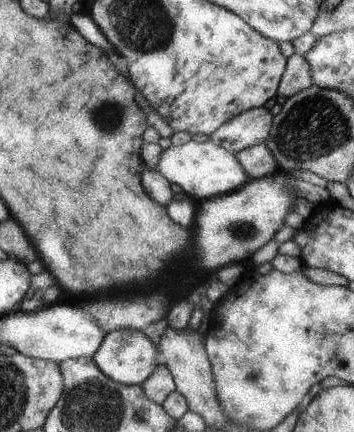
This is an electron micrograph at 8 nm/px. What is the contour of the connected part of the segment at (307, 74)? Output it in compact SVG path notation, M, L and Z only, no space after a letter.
M293 53L286 59L286 67L279 83L278 97L280 100L284 101L309 88L309 85L313 85L311 75L310 66L305 57Z

